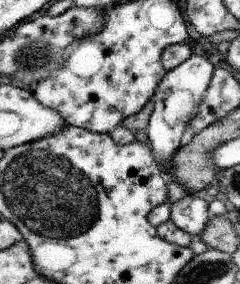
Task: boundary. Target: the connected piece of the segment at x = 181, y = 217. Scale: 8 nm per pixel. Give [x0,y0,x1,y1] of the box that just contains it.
[170,194,210,236]

